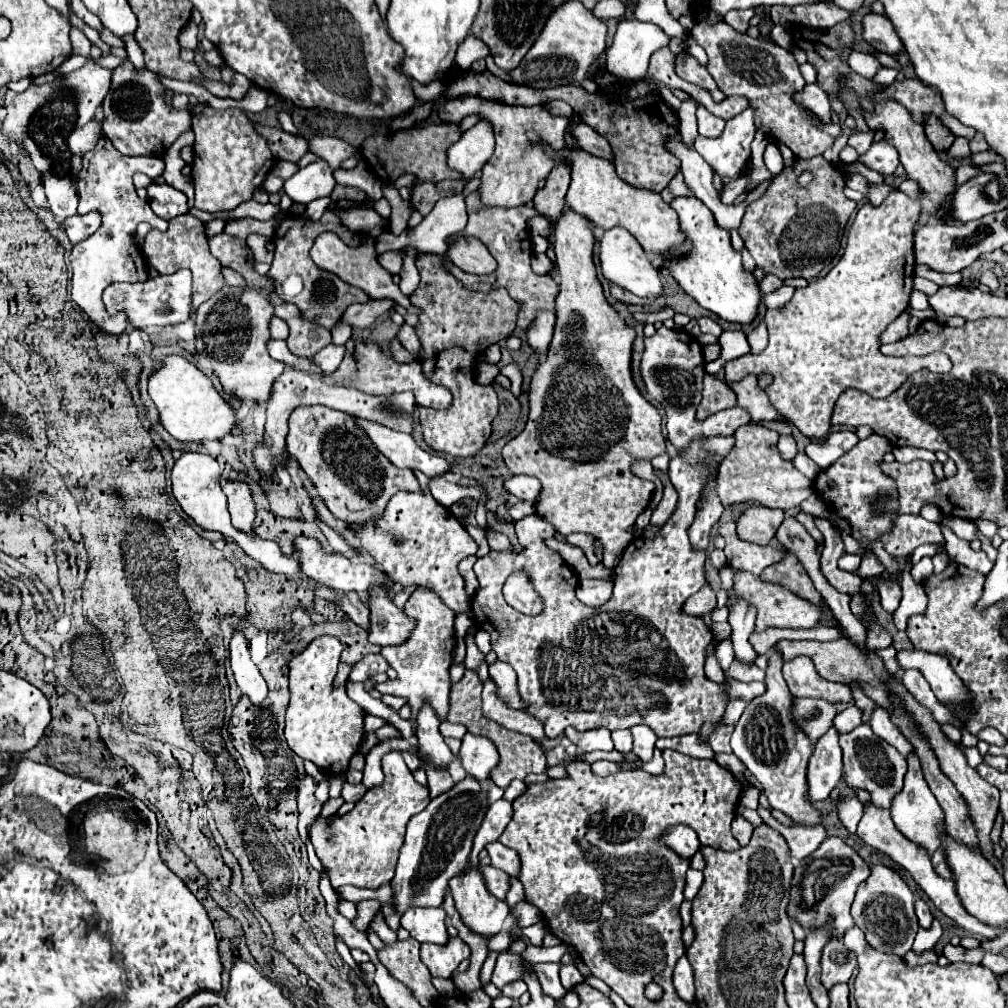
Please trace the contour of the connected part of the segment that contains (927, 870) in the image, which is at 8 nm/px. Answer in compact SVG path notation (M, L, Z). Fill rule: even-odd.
M874 804L866 806L866 808L864 808L864 816L862 816L860 824L858 824L856 834L858 834L858 838L864 840L868 846L872 846L872 848L876 848L878 852L890 856L896 864L900 864L902 868L906 868L906 870L912 874L912 878L918 882L918 886L920 886L920 888L928 894L928 898L936 904L936 908L938 908L940 912L944 912L948 918L952 918L958 926L962 926L962 928L968 930L968 932L982 934L982 936L986 936L986 938L996 938L996 936L1000 934L998 928L992 928L992 926L988 926L988 924L982 924L978 918L974 918L972 914L968 914L968 912L964 910L964 906L962 906L962 902L960 902L960 898L958 898L958 894L956 894L956 884L954 884L954 880L944 880L942 876L936 874L936 870L934 870L932 862L930 862L930 856L928 856L918 844L914 844L912 840L908 840L906 836L902 836L902 834L894 828L894 822L892 822L888 810L880 810L880 808L876 808Z

